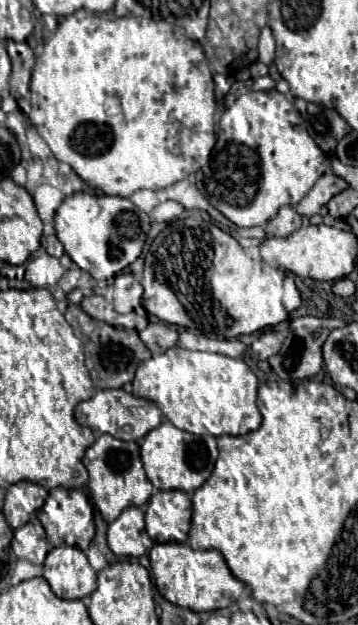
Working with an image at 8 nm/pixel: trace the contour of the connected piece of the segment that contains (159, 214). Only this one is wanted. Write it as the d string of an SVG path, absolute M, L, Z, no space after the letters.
M163 201L149 215L151 215L153 221L161 223L161 221L173 221L173 219L177 219L183 211L185 209L179 203L175 203L175 201Z

